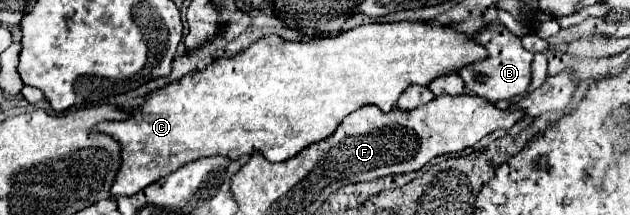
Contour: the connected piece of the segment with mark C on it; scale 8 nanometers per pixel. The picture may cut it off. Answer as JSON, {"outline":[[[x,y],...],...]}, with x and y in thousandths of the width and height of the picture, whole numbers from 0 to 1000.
{"outline":[[[679,98],[571,116],[533,172],[492,191],[454,191],[441,163],[422,163],[365,274],[343,274],[324,330],[298,340],[283,386],[241,423],[235,470],[216,507],[206,553],[152,581],[152,609],[187,647],[194,674],[194,767],[175,898],[178,916],[206,916],[276,786],[337,721],[381,740],[387,721],[416,712],[425,749],[463,740],[492,665],[524,637],[543,553],[565,507],[597,488],[610,526],[622,516],[644,405],[657,386],[676,405],[692,358],[724,340],[737,302],[771,265],[775,237],[752,200],[749,163]]]}

